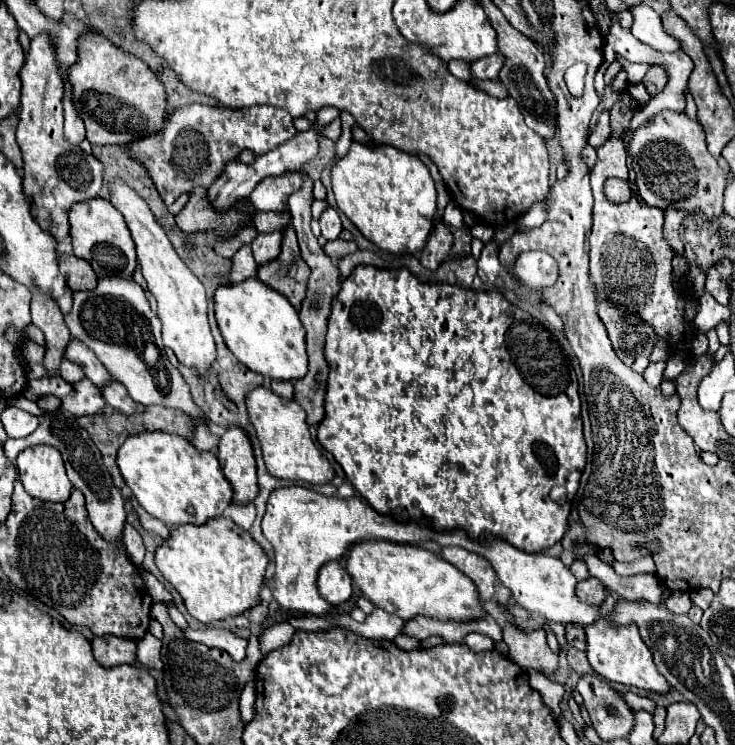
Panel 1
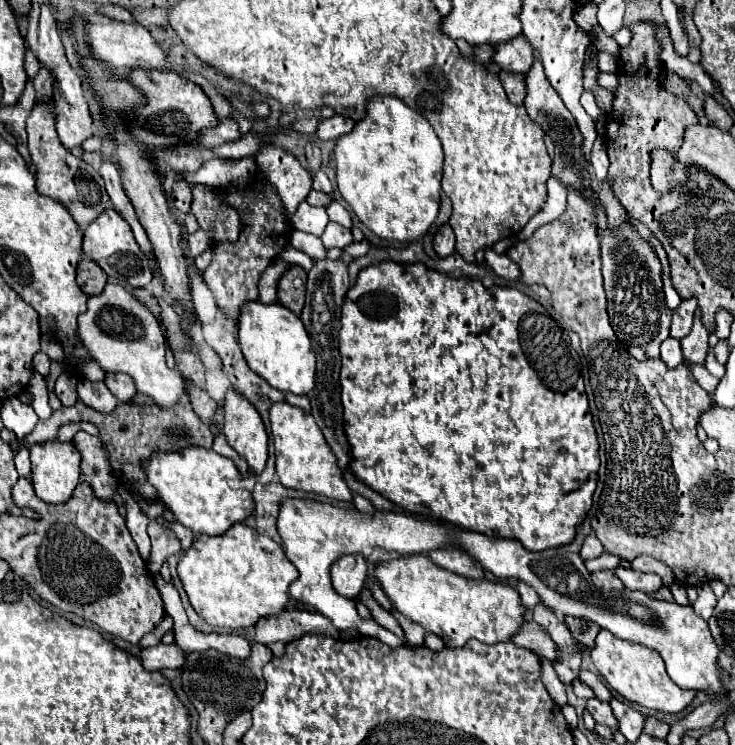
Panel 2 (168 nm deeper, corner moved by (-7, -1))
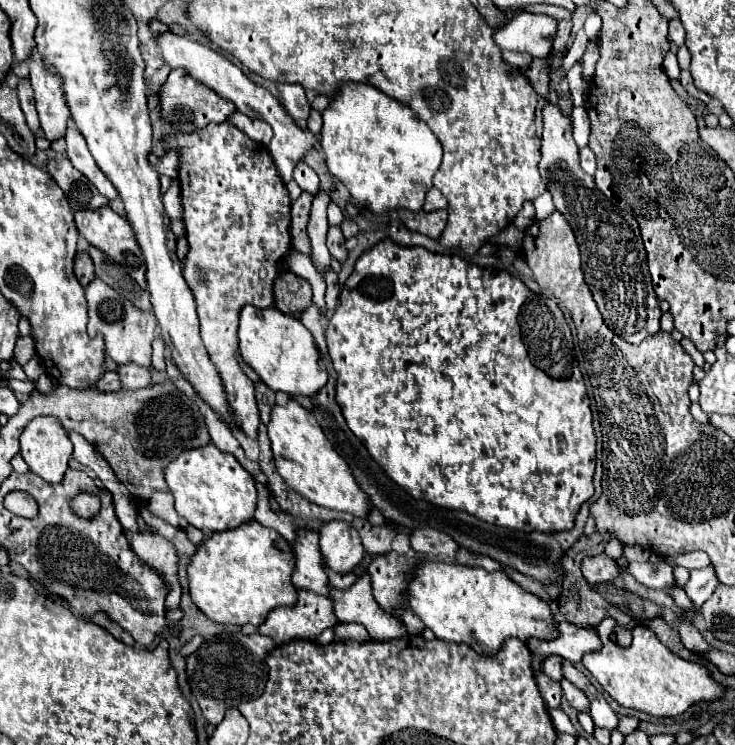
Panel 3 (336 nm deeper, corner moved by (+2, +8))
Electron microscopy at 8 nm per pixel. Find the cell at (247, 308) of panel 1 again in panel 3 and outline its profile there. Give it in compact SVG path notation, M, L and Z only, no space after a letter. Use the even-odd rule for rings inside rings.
M243 307L239 319L239 353L269 389L283 391L291 397L315 395L329 379L326 365L321 361L321 353L309 329L297 317L277 311L277 307Z

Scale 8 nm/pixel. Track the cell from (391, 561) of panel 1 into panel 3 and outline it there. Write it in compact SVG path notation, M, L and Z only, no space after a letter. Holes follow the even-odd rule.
M429 561L417 567L407 591L413 595L413 613L421 617L437 639L465 643L485 657L495 655L505 639L511 637L551 641L559 635L549 605L517 587L503 571L489 573L481 567L465 567L453 561Z

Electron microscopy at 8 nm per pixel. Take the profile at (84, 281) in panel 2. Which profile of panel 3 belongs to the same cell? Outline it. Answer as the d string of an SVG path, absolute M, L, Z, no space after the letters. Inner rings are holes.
M79 251L75 255L75 275L77 275L77 279L79 279L79 283L83 287L87 287L91 283L91 279L95 277L93 261L89 259L89 253L87 251Z

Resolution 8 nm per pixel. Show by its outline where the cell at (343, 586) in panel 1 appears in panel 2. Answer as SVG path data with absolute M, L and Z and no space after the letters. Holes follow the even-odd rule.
M362 554L342 556L332 564L332 586L344 598L356 598L364 588L366 560Z

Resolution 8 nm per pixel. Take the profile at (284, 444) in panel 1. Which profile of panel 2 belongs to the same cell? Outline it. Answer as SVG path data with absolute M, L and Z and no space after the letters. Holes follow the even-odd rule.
M276 402L274 406L270 406L270 430L276 446L276 472L286 488L316 492L346 502L352 500L352 492L344 482L342 470L338 468L336 458L330 452L310 412L290 406L286 402Z

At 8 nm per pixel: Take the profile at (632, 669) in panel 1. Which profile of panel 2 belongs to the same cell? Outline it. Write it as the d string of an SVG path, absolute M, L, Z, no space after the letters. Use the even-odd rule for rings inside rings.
M600 630L598 638L596 638L596 646L590 654L592 654L594 666L598 668L602 678L608 682L608 686L612 686L612 690L622 694L626 700L636 702L644 708L674 714L674 712L684 710L696 694L686 688L680 688L678 684L674 684L670 680L670 676L664 668L664 662L660 660L660 654L656 650L642 646L642 644L628 642L628 640L620 640L612 632Z

